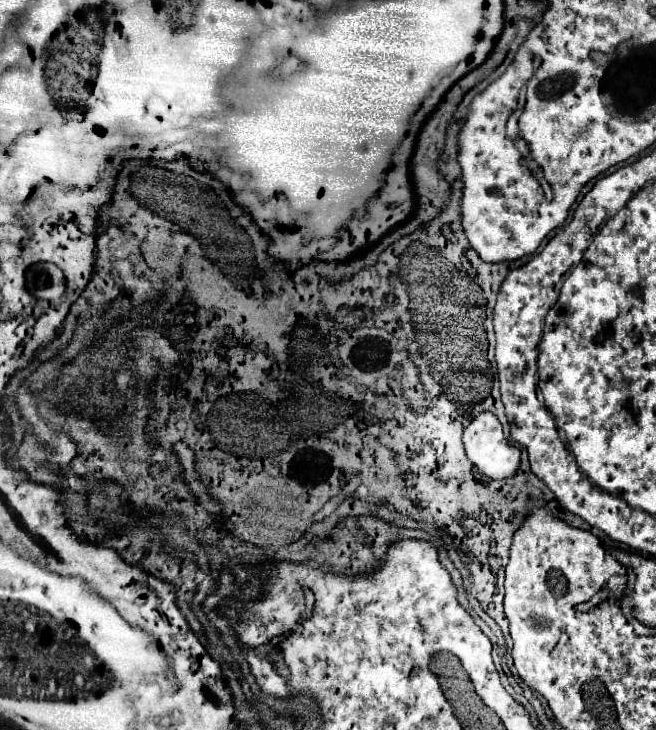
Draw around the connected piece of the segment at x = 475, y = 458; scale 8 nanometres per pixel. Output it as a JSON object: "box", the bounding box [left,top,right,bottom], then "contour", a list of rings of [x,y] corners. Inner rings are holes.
{"box":[463,412,519,480],"contour":[[[481,412],[463,432],[469,460],[489,478],[505,480],[519,470],[519,448],[505,440],[499,420],[491,412]]]}

